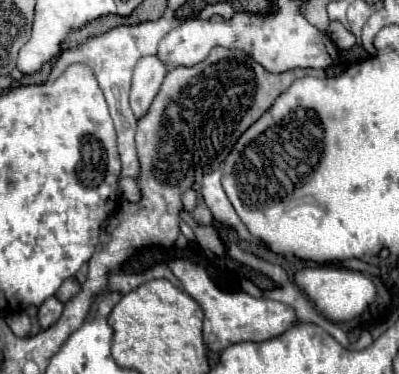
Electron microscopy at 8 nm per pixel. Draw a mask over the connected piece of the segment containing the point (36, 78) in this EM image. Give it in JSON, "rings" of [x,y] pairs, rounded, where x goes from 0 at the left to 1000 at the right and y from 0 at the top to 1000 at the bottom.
{"rings":[[[120,166],[120,171],[110,171],[95,193],[55,203],[50,225],[105,225],[105,219],[115,219],[115,214],[120,214],[120,198],[125,198],[125,176],[130,176],[130,171]]]}

